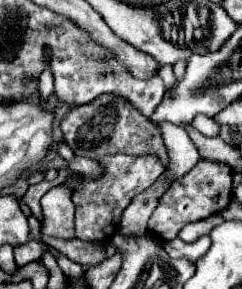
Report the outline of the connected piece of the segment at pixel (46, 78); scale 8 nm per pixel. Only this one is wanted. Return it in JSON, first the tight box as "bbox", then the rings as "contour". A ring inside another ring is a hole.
{"bbox":[39,64,53,100],"contour":[[[49,64],[45,66],[45,70],[43,70],[41,76],[39,76],[39,90],[41,90],[41,94],[43,94],[45,100],[47,100],[49,94],[53,92],[53,74],[49,72]]]}

